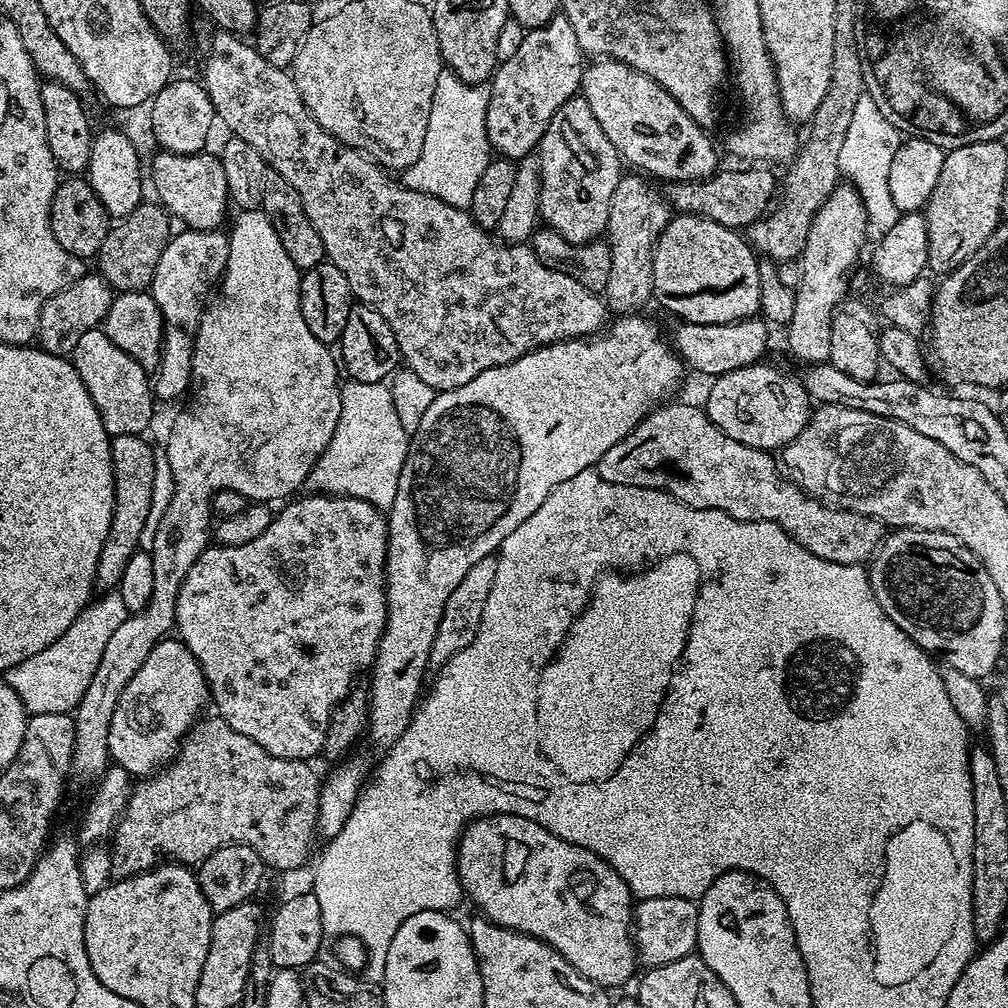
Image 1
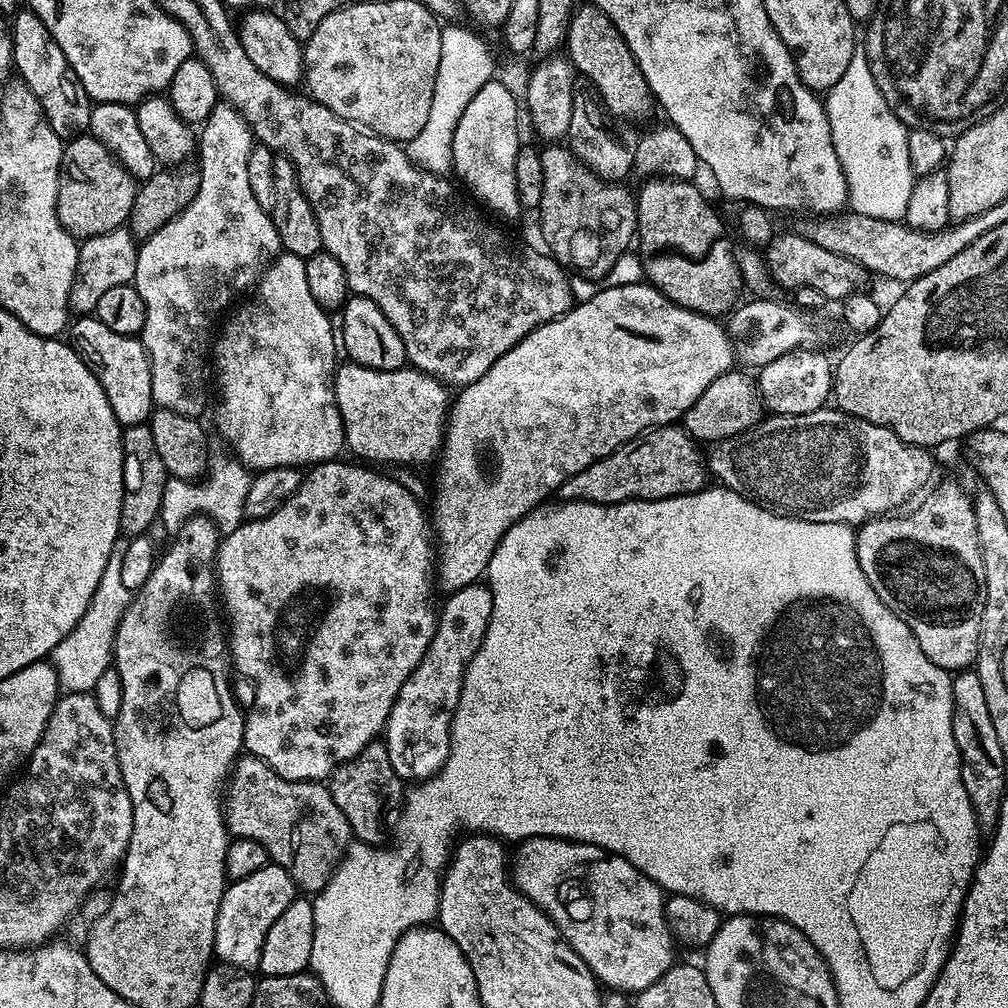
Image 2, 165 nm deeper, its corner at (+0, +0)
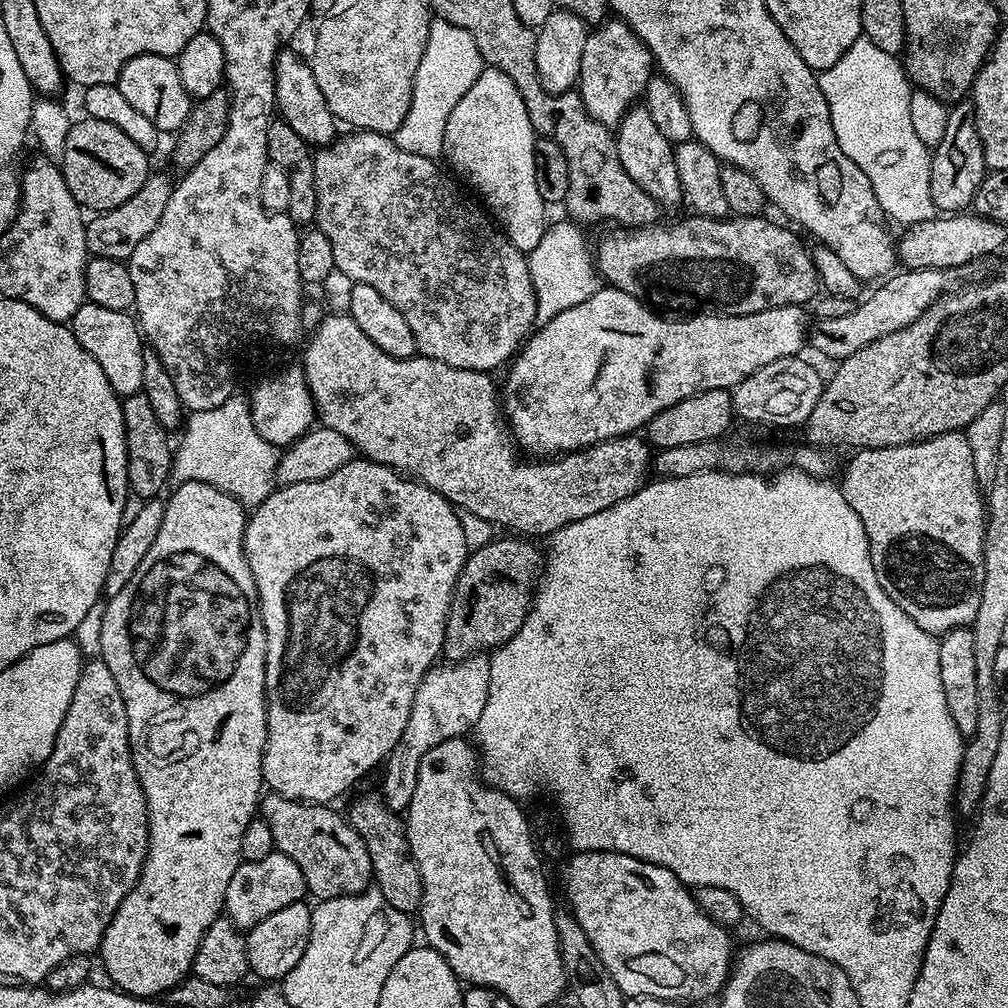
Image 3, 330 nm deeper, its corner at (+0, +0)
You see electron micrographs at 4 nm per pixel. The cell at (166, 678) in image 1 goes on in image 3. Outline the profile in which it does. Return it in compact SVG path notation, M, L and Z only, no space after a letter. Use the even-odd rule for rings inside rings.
M186 482L177 487L177 492L172 497L167 497L164 506L164 517L162 518L162 530L158 530L158 538L154 538L154 546L150 546L150 550L146 553L146 558L142 558L142 566L138 566L138 570L134 570L134 574L126 582L126 586L115 589L111 593L112 597L107 597L104 604L104 613L102 614L102 646L100 647L99 659L106 662L106 666L110 666L110 674L114 674L114 682L118 682L118 690L122 690L122 702L126 706L126 718L128 719L128 737L130 738L130 746L132 747L132 761L134 762L134 770L140 779L140 785L144 791L146 798L146 806L148 807L148 853L144 859L144 865L140 871L138 882L132 888L132 892L126 896L122 903L118 906L118 910L114 914L114 918L110 922L110 926L106 926L104 937L98 949L98 957L104 963L104 968L108 971L108 976L113 985L119 991L126 992L130 996L139 996L141 998L160 998L163 997L171 988L175 988L177 984L181 984L184 979L192 972L192 959L198 954L198 946L202 942L202 938L206 934L206 930L218 919L221 919L224 912L224 899L226 898L226 886L230 882L230 878L234 878L234 870L240 863L240 847L242 846L242 833L246 830L248 823L257 815L258 805L262 799L262 785L264 784L264 775L262 774L262 758L264 757L264 747L266 746L266 738L268 737L268 697L265 693L266 686L266 630L262 622L262 614L260 613L260 599L258 598L258 590L254 582L254 574L250 570L250 566L246 562L246 554L244 553L244 526L246 523L246 509L243 504L240 504L230 494L226 494L222 490L218 490L209 484L202 482Z

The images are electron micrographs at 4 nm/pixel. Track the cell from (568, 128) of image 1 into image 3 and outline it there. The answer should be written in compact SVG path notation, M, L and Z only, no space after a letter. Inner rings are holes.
M608 18L603 24L593 27L586 38L586 50L582 50L582 66L578 81L578 91L590 118L602 122L610 130L615 129L627 114L628 109L643 97L653 64L652 51L636 37L634 30L630 30L626 21L619 18Z

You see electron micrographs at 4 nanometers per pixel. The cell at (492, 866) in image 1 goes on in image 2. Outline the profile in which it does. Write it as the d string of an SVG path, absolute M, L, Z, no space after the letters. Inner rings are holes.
M531 836L529 840L519 841L515 848L516 853L510 856L512 883L551 918L564 941L572 947L574 954L578 954L578 958L582 958L582 962L586 962L592 975L605 989L639 994L672 968L677 959L677 945L672 927L668 925L666 893L626 857L593 844L559 840L553 836Z

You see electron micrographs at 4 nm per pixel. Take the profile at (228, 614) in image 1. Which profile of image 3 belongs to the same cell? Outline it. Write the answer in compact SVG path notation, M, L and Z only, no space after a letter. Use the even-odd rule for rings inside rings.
M353 458L346 466L334 470L330 478L318 482L298 482L294 486L277 487L247 517L244 526L244 553L254 574L260 599L260 613L266 630L266 686L268 697L268 737L262 758L264 784L275 795L291 800L332 802L355 780L360 780L371 768L379 769L394 750L398 738L406 730L414 694L422 678L441 659L448 612L452 609L452 595L460 571L470 551L468 536L464 533L461 513L442 494L405 478L394 468L376 464L367 458Z

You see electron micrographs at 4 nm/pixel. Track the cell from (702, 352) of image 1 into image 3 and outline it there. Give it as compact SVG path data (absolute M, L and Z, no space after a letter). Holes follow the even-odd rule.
M914 268L898 272L889 275L881 283L885 283L881 288L874 289L868 297L865 295L850 314L819 321L817 328L820 329L813 336L811 333L810 344L813 344L822 355L829 356L832 362L845 360L850 354L862 350L862 346L891 332L908 328L910 322L919 318L949 287L949 273L938 268Z

